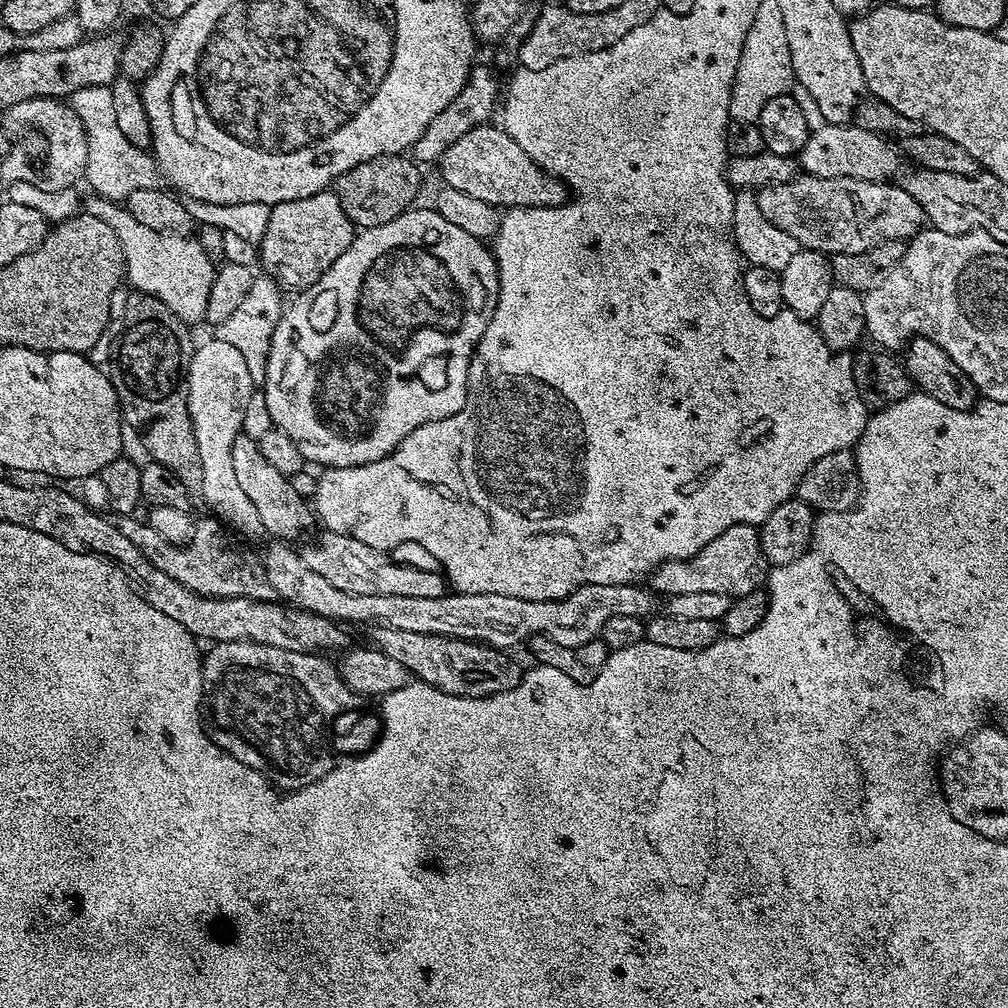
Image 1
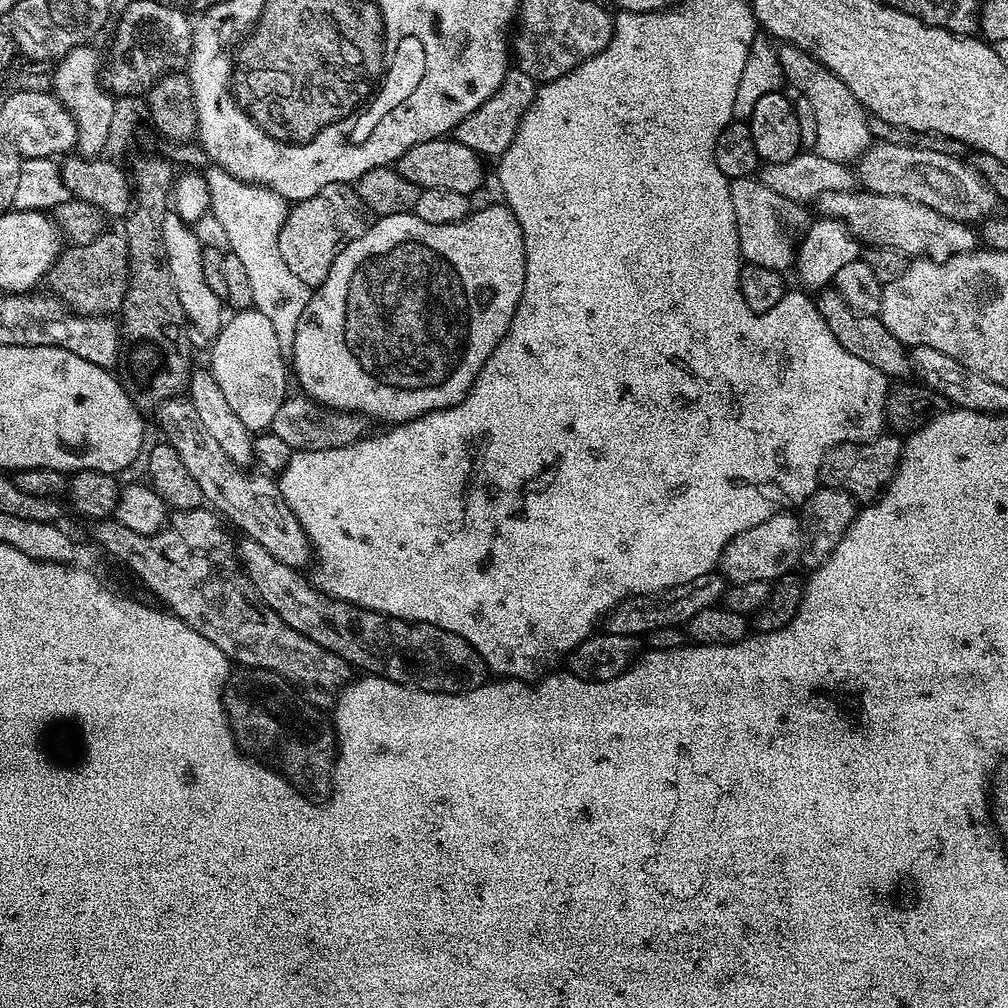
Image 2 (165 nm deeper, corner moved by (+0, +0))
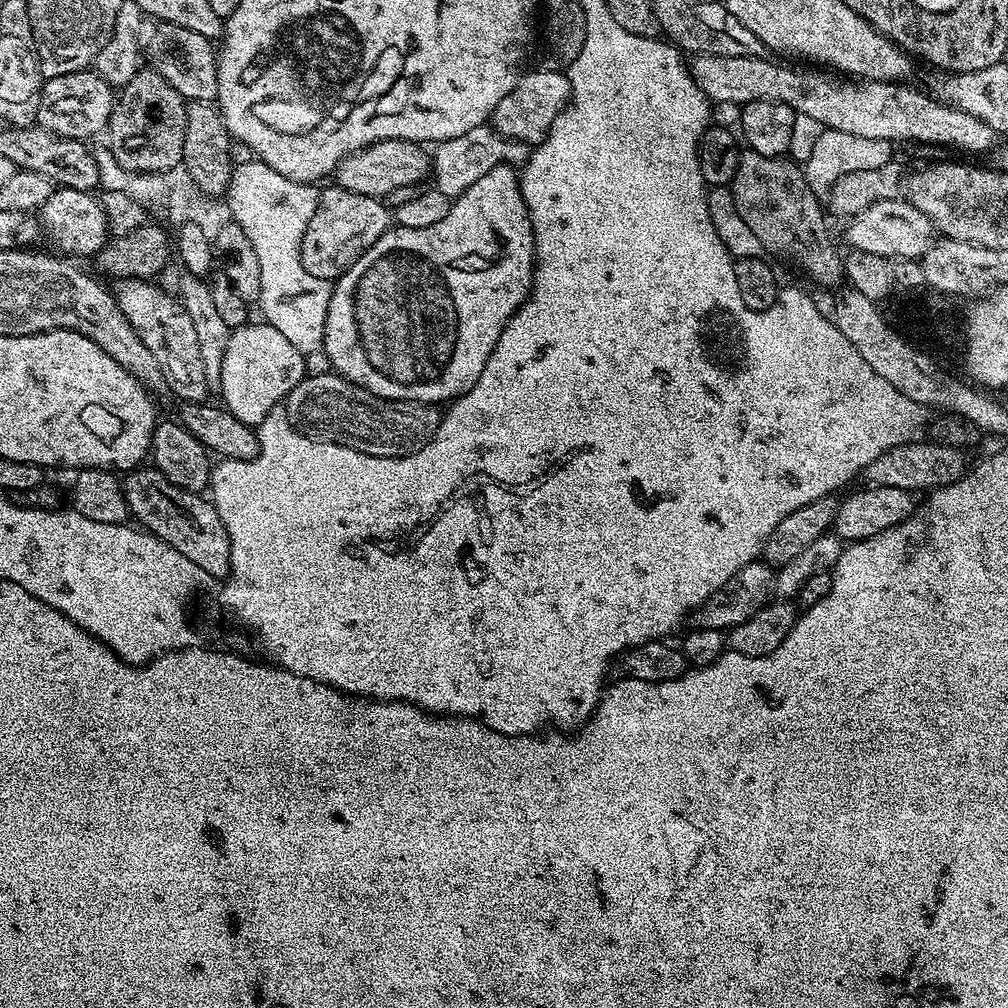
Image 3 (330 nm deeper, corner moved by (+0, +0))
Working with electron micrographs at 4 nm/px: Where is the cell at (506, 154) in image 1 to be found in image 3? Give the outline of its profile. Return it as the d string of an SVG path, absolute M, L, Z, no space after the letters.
M383 140L363 148L348 157L334 173L337 185L354 194L366 194L377 198L386 198L390 190L399 190L401 186L423 185L432 171L429 149L423 143L414 140Z

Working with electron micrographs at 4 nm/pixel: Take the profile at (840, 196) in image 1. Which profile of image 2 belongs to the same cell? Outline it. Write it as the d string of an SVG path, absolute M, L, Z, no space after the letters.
M867 190L851 192L827 192L815 201L821 217L829 220L843 220L848 231L856 235L857 240L877 248L897 248L909 258L927 258L929 260L949 260L960 252L971 252L977 247L978 236L967 224L938 214L930 206L910 202L906 198L879 196Z

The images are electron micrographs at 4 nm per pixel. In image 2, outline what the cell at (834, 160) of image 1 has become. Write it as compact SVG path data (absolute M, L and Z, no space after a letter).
M884 141L873 142L860 157L854 171L861 189L879 196L906 198L922 206L930 206L930 210L938 210L938 214L959 224L979 225L989 219L995 213L992 211L998 207L994 190L972 169L967 159L935 150Z

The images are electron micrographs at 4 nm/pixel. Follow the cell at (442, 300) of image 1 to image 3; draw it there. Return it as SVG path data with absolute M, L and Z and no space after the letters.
M502 164L479 178L460 196L452 200L446 218L434 222L434 226L422 226L422 230L413 228L389 227L387 232L357 258L354 263L341 274L339 280L332 284L332 297L326 314L326 330L324 331L323 355L328 355L331 371L337 376L345 376L350 382L370 390L387 400L417 400L423 404L443 405L472 389L474 382L482 375L486 366L486 358L498 346L498 338L502 338L502 330L510 322L510 318L521 308L532 291L532 269L536 266L536 247L532 223L526 202L522 198L520 177L517 169L511 164Z

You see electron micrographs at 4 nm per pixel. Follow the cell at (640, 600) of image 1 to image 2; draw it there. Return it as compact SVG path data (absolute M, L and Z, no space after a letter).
M713 570L686 582L682 586L668 588L664 592L654 592L651 596L632 596L616 605L606 617L607 631L614 634L626 634L637 638L647 637L648 633L659 628L679 628L687 625L698 610L715 608L723 601L726 591L726 580L719 571Z

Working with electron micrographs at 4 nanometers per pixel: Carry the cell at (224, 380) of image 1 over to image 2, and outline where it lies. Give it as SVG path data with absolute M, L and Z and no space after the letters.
M240 310L225 319L224 327L211 344L210 371L217 379L226 402L230 402L234 409L234 414L238 414L238 418L242 418L242 422L253 433L271 429L274 414L278 414L278 406L282 406L289 391L288 380L290 384L290 368L286 357L280 353L274 325L266 319L266 314Z

